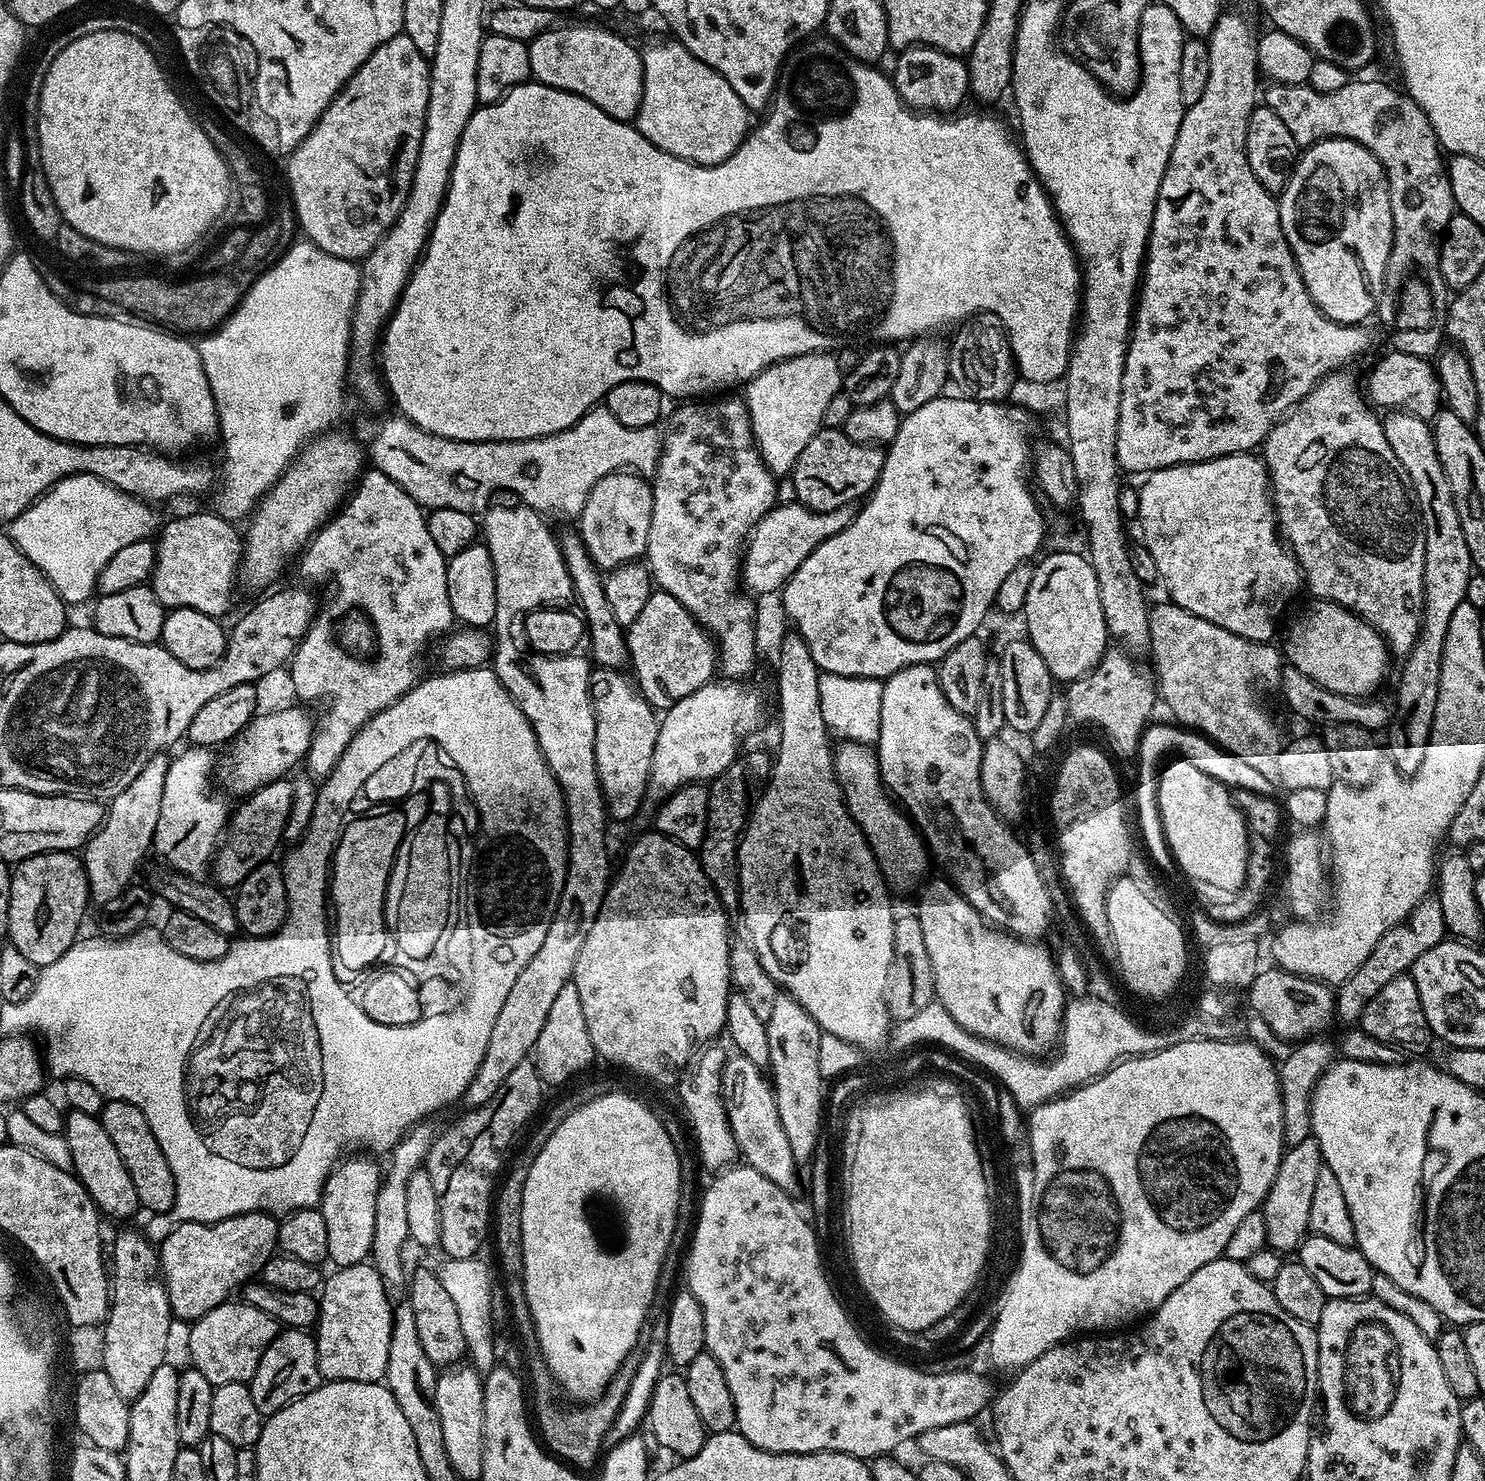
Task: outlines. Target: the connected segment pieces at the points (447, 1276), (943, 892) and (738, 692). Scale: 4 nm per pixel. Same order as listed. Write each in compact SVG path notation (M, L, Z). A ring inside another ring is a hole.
M476 1256L470 1259L445 1259L443 1263L437 1269L437 1276L445 1287L446 1294L450 1294L453 1299L458 1318L461 1319L465 1351L471 1366L484 1379L498 1364L492 1328L492 1284L488 1268Z
M929 879L919 889L920 897L914 908L922 934L926 934L926 954L930 954L930 966L934 970L935 999L950 1010L950 1018L954 1018L962 1030L1025 1056L1047 1057L1060 1039L1066 1003L1066 989L1060 982L1060 969L1054 956L1043 948L1043 943L1009 936L1007 932L989 926L978 910L966 902L964 895L952 887L951 880L939 879Z
M720 678L708 681L694 693L682 698L674 706L665 709L661 715L658 737L650 760L650 778L644 791L645 801L652 806L664 803L665 798L693 782L708 782L724 773L741 752L742 742L754 733L764 716L764 702L761 694L747 681Z

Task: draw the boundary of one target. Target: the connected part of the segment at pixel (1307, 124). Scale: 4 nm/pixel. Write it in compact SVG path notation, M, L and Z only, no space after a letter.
M1360 78L1349 79L1348 84L1334 93L1319 93L1308 84L1269 83L1265 92L1263 89L1262 104L1282 118L1282 123L1294 137L1297 149L1309 148L1320 140L1353 140L1366 146L1366 150L1375 154L1383 165L1390 190L1393 235L1391 254L1383 276L1383 292L1377 304L1377 317L1393 315L1402 279L1411 277L1415 268L1429 286L1435 311L1447 313L1450 289L1440 269L1440 242L1457 206L1434 126L1430 126L1430 118L1426 118L1411 96L1403 91L1395 92L1380 80L1356 79Z

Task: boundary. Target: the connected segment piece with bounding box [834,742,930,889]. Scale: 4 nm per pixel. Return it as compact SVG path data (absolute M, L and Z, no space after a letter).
M844 742L839 747L834 752L836 778L840 781L840 790L844 793L848 813L868 839L885 881L893 889L915 889L925 879L924 871L927 870L928 864L930 865L930 853L924 843L924 837L917 832L915 824L901 811L897 801L884 787L875 751L867 744Z

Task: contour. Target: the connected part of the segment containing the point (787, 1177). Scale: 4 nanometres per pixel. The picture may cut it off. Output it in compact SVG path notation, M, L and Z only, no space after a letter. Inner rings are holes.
M729 1055L722 1070L720 1097L724 1099L724 1110L734 1134L737 1153L742 1160L744 1156L743 1163L770 1178L770 1182L774 1182L774 1186L778 1186L783 1192L795 1193L798 1165L790 1154L790 1142L787 1141L786 1130L782 1130L782 1122L778 1118L776 1093L772 1090L769 1077L745 1056Z

